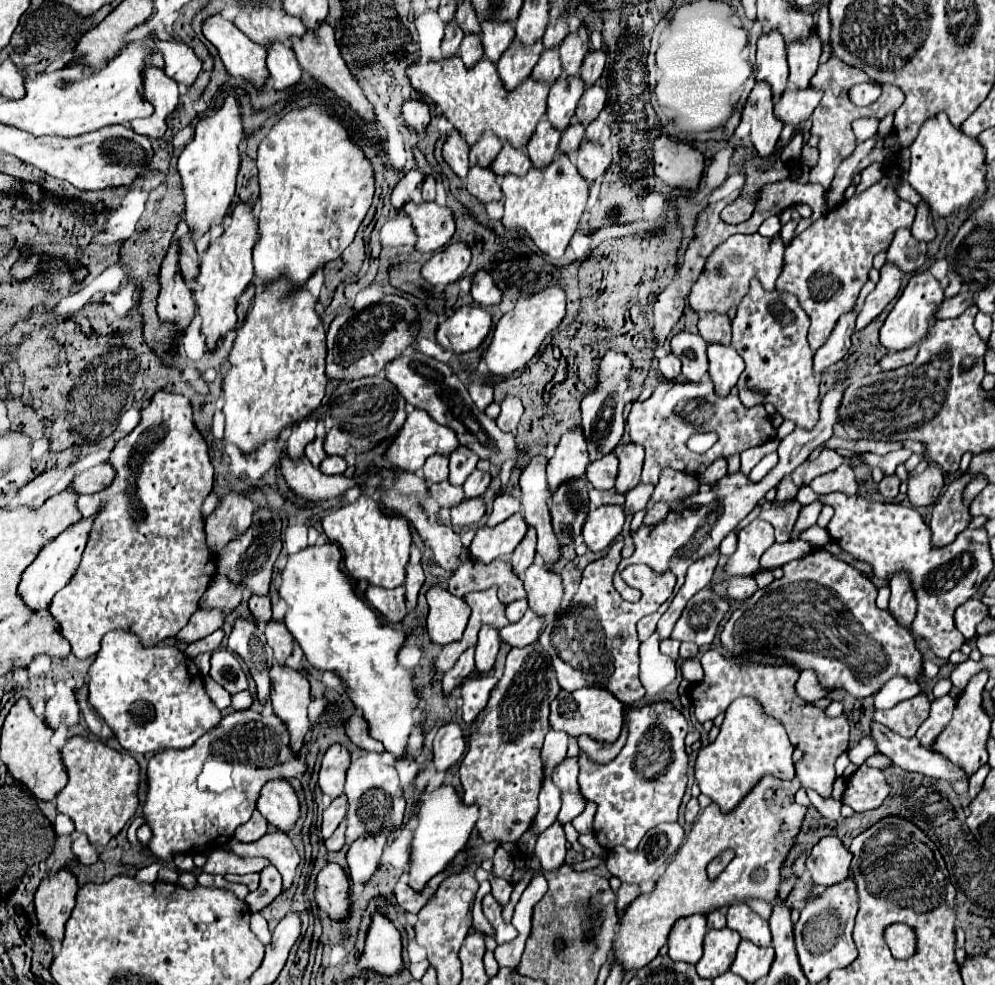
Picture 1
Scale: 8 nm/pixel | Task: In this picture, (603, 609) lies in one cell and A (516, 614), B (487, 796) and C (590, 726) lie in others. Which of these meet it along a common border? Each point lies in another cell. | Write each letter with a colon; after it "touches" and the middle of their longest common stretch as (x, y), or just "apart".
A: apart
B: touches (551, 663)
C: touches (597, 686)

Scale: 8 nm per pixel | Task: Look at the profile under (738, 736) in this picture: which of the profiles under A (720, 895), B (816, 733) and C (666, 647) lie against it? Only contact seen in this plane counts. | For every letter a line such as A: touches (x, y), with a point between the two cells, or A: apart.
A: touches (750, 790)
B: touches (766, 713)
C: apart

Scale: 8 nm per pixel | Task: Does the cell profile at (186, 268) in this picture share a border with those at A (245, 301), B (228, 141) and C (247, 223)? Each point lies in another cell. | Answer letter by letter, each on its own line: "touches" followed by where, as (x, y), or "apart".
A: apart
B: touches (191, 235)
C: touches (197, 277)

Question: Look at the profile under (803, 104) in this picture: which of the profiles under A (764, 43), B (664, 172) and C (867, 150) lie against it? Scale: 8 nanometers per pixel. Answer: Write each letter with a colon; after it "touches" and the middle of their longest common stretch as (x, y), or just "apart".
A: touches (781, 93)
B: apart
C: apart

